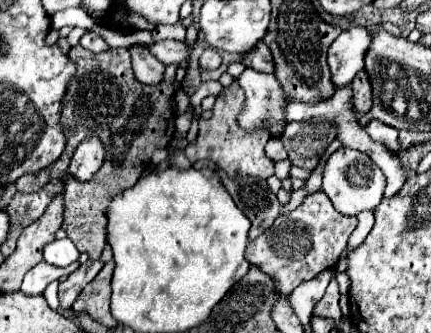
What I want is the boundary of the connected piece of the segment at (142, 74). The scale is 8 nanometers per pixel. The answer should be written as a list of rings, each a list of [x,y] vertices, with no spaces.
[[[130,45],[128,51],[130,51],[130,57],[132,57],[134,75],[140,83],[156,85],[156,83],[162,81],[164,65],[150,53],[150,49],[146,45]]]

